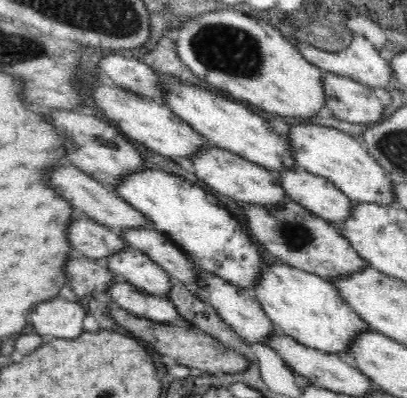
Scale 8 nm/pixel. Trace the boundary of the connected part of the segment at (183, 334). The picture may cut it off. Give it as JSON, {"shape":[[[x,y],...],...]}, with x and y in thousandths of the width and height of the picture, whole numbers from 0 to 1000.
{"shape":[[[280,764],[268,769],[265,794],[292,819],[317,829],[332,849],[356,859],[373,879],[386,882],[393,892],[430,902],[437,917],[457,920],[464,927],[489,925],[499,935],[523,935],[528,942],[568,950],[570,942],[602,932],[614,917],[600,894],[587,894],[570,874],[543,864],[531,849],[484,829],[472,817],[462,824],[430,819],[430,812],[388,812],[354,796],[337,799],[329,789]]]}

